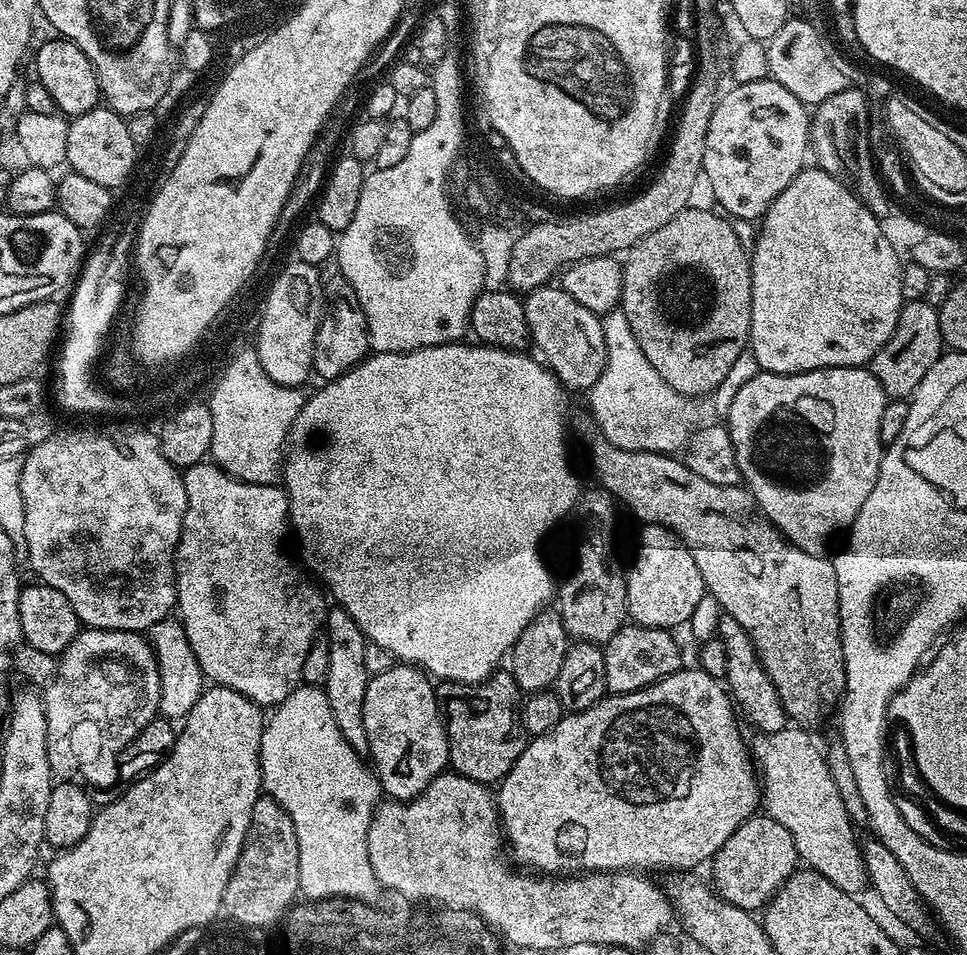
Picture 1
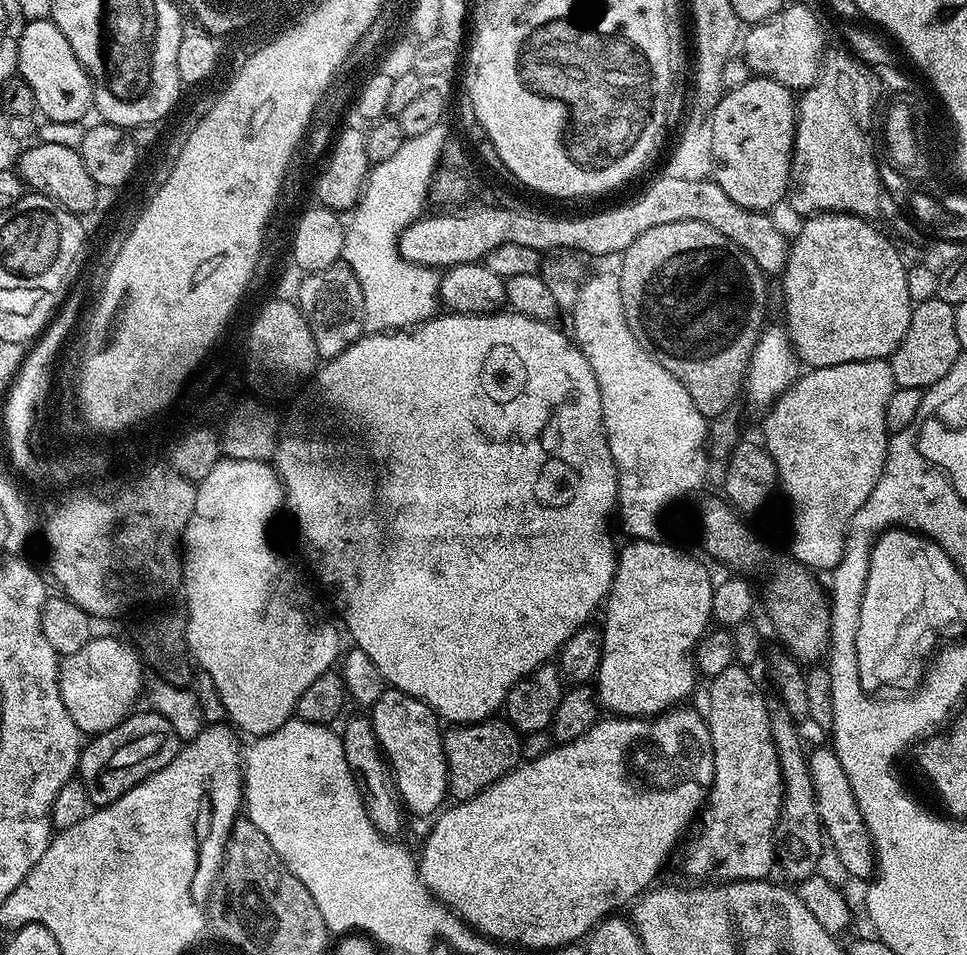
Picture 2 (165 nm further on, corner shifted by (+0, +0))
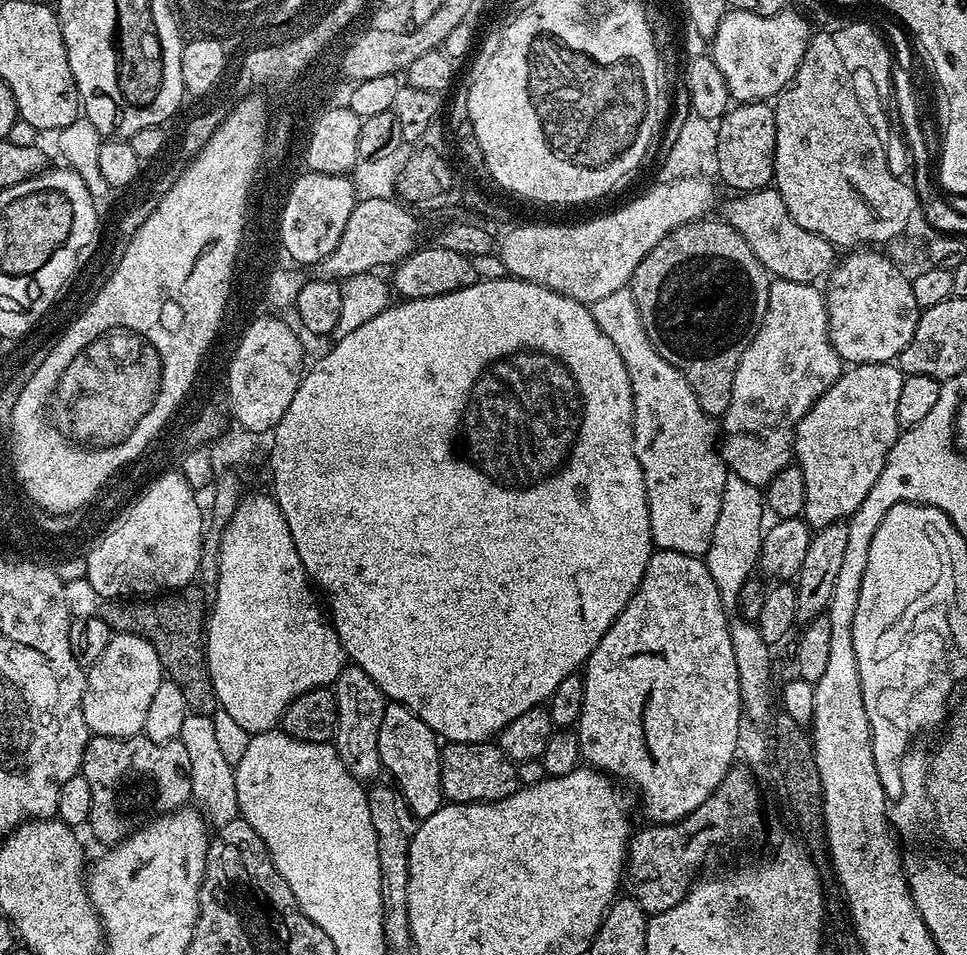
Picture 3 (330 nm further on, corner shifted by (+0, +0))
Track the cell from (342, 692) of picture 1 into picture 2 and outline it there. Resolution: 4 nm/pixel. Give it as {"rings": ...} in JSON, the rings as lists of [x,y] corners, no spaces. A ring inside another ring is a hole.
{"rings":[[[367,715],[350,717],[344,724],[342,739],[348,768],[352,772],[352,777],[356,779],[358,794],[366,806],[366,814],[370,822],[383,836],[399,837],[396,835],[404,824],[406,809],[400,803],[400,792],[396,789],[396,780],[392,777],[392,770],[388,766],[384,753],[380,751],[380,743],[374,734],[371,719]]]}

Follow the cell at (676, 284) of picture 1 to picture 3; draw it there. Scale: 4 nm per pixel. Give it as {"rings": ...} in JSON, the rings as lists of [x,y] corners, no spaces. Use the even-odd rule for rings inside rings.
{"rings":[[[720,218],[712,219],[694,220],[668,232],[666,238],[662,238],[662,242],[658,242],[658,246],[654,246],[654,250],[650,250],[646,258],[642,258],[642,262],[634,270],[630,287],[634,294],[634,302],[638,306],[638,314],[642,318],[642,326],[646,326],[646,338],[654,342],[654,350],[658,350],[658,354],[662,354],[662,358],[666,358],[666,362],[670,362],[670,366],[677,368],[686,378],[686,382],[690,382],[698,398],[698,406],[702,406],[704,413],[713,418],[720,418],[723,417],[726,406],[730,406],[730,390],[734,390],[734,370],[738,370],[738,362],[766,314],[770,273],[764,269],[762,262],[758,262],[758,258],[754,258],[754,250],[746,246],[746,238],[742,238],[742,234],[734,230],[734,226],[730,226]]]}

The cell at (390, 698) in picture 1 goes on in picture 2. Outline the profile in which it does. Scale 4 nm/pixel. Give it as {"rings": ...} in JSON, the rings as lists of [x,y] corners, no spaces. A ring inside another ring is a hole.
{"rings":[[[388,688],[382,698],[378,698],[378,702],[370,706],[370,719],[380,743],[380,751],[384,753],[392,770],[392,777],[396,780],[400,803],[411,815],[413,812],[416,816],[431,817],[439,813],[449,790],[444,732],[436,713],[430,706],[426,706],[426,702],[399,692],[396,688]]]}

